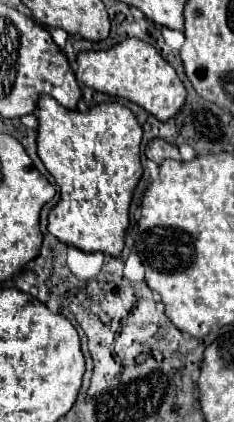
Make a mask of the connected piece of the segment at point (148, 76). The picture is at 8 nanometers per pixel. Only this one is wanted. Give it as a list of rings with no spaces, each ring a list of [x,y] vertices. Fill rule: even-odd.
[[[129,37],[107,51],[79,51],[75,75],[79,83],[111,97],[129,99],[161,121],[173,117],[173,113],[181,109],[187,95],[175,69],[157,53],[153,45],[135,37]]]

